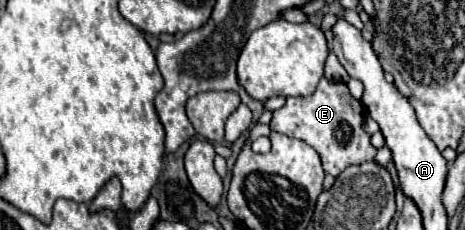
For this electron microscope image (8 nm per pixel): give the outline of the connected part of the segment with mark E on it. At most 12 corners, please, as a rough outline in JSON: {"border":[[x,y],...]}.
{"border":[[343,81],[287,97],[269,127],[337,177],[377,153]]}

